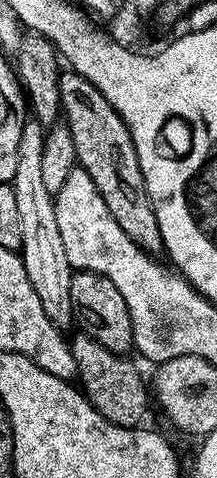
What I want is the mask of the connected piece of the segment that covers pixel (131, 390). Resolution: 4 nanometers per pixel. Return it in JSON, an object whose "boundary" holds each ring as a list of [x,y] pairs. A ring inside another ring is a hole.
{"boundary":[[[83,333],[71,336],[70,346],[76,366],[75,378],[80,379],[79,386],[89,405],[114,425],[139,428],[148,411],[148,403],[150,407],[150,391],[146,386],[146,379],[140,376],[140,371],[131,363],[131,358],[106,349],[106,345],[98,345],[94,337]]]}

